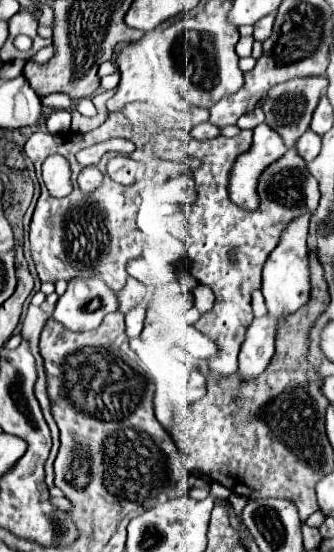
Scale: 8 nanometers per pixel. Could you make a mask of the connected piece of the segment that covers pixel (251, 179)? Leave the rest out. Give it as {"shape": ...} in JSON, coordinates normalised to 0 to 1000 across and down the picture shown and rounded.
{"shape":[[[781,223],[757,234],[757,263],[740,277],[716,281],[692,313],[686,328],[686,350],[692,364],[734,375],[763,379],[775,371],[769,353],[769,328],[805,295],[847,284],[859,274],[841,245],[817,237],[805,226]]]}

